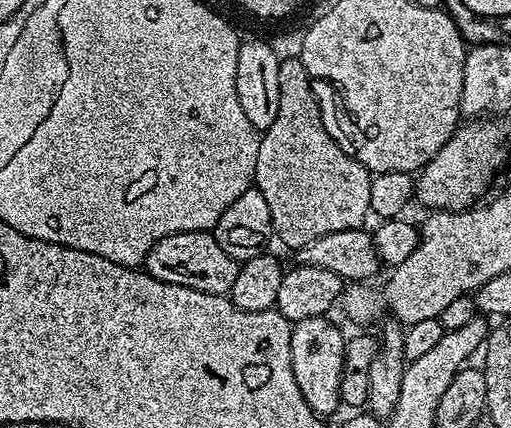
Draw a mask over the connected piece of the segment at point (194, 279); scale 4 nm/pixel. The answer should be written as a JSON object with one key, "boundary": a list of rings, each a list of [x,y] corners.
{"boundary":[[[181,231],[168,237],[160,237],[160,241],[152,245],[152,249],[146,255],[144,269],[152,277],[156,277],[156,281],[164,281],[168,285],[184,285],[188,289],[200,289],[200,293],[229,296],[232,285],[236,285],[239,266],[239,260],[228,257],[228,253],[220,249],[220,241],[216,241],[211,232]]]}

